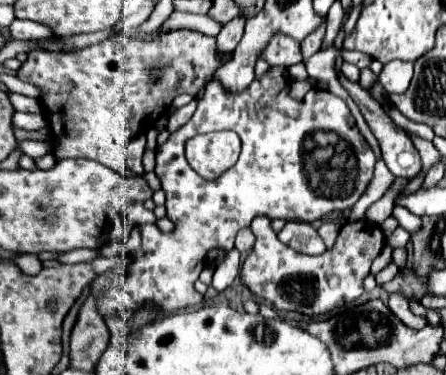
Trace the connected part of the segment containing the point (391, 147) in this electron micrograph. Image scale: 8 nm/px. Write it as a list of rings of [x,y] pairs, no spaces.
[[[340,75],[340,83],[342,83],[344,89],[350,93],[350,97],[354,99],[354,103],[360,107],[360,111],[362,111],[362,115],[364,115],[368,127],[372,129],[374,137],[376,137],[378,143],[380,143],[382,159],[386,161],[386,165],[388,165],[388,169],[392,171],[392,175],[394,175],[394,177],[404,177],[404,179],[414,179],[414,177],[420,173],[420,169],[422,169],[422,161],[420,161],[420,155],[418,155],[418,151],[414,149],[412,141],[408,139],[406,131],[400,129],[400,127],[386,115],[386,111],[382,109],[382,105],[376,103],[376,101],[372,99],[372,95],[370,95],[368,91],[364,91],[358,83],[348,81],[344,75]]]

